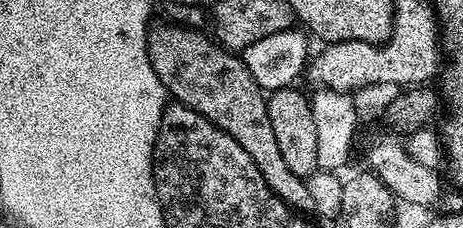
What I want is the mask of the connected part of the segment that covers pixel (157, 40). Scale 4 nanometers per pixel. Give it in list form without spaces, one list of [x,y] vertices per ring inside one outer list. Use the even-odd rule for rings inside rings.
[[[154,24],[148,30],[151,67],[155,67],[155,75],[159,75],[166,94],[176,104],[191,107],[191,111],[203,115],[203,119],[227,131],[227,135],[231,135],[231,139],[235,139],[235,143],[239,143],[239,147],[243,147],[243,151],[255,159],[273,195],[288,203],[290,209],[312,210],[311,191],[307,191],[305,181],[296,177],[287,163],[283,163],[283,155],[279,155],[279,142],[275,140],[275,131],[269,122],[266,90],[255,83],[244,60],[234,50],[222,47],[200,28],[166,24]]]

